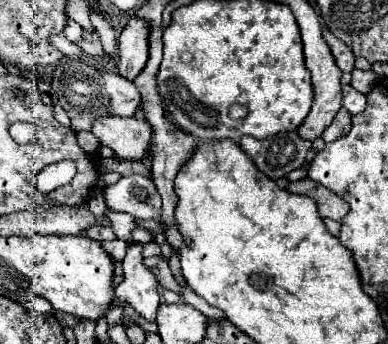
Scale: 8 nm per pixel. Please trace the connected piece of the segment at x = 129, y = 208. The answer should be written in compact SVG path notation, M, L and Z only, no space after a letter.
M142 175L120 177L104 189L108 211L130 213L134 219L160 219L162 199L152 179Z

